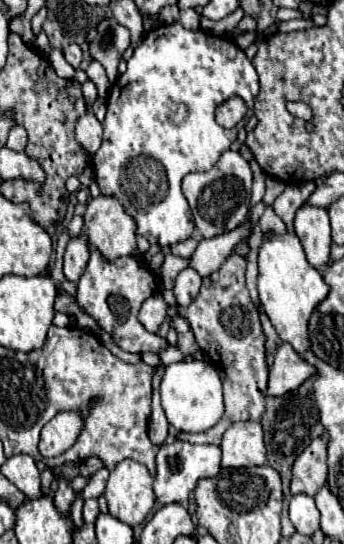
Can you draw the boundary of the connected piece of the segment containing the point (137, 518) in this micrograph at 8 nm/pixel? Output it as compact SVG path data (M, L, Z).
M134 459L120 461L110 471L104 497L108 501L108 511L116 519L132 527L142 523L156 501L150 471Z

